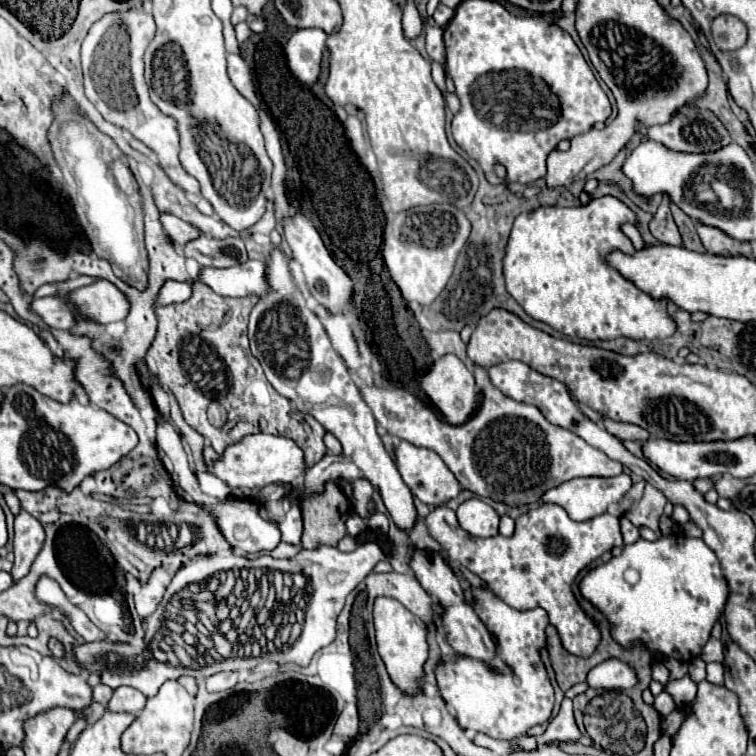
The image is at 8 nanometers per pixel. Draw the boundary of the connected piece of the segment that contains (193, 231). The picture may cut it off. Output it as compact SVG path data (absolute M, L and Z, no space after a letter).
M162 213L160 219L162 219L162 225L164 225L166 233L172 237L174 243L186 245L186 243L190 243L190 241L194 241L194 239L200 237L200 233L198 233L196 227L184 223L182 219L176 219L174 215L164 215L164 213Z

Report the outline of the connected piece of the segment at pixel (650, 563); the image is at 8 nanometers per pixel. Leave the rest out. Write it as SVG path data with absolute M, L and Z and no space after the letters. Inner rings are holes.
M682 533L676 535L660 535L656 541L638 539L632 545L624 545L618 557L612 557L608 563L598 565L588 571L580 581L580 593L586 601L592 603L608 621L612 639L622 649L632 649L636 643L642 643L652 655L678 659L680 663L690 663L696 659L706 645L712 625L724 611L724 603L728 597L728 583L720 571L720 561L716 553L702 541L694 537L686 537ZM626 569L636 569L640 579L636 585L628 585L624 579Z

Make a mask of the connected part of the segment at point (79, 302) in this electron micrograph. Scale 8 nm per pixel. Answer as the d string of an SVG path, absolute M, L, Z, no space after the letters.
M94 281L88 287L80 287L68 295L78 313L90 317L102 325L122 321L128 315L126 297L108 281Z

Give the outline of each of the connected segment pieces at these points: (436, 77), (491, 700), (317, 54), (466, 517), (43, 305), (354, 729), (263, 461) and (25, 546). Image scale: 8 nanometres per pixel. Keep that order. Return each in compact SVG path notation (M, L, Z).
M437 62L437 64L436 63L432 64L431 75L434 83L445 97L446 95L445 71L440 63Z
M466 589L464 593L488 631L498 637L496 657L514 671L494 671L490 663L458 657L456 663L446 661L436 669L440 693L446 705L456 711L460 727L510 741L518 735L526 735L530 727L546 723L552 715L554 689L540 659L540 649L546 643L544 629L548 625L548 615L540 607L528 611L512 609L488 589Z
M298 29L286 43L288 69L306 87L314 85L320 77L326 37L322 29Z
M468 499L458 509L460 527L472 537L494 537L498 533L498 513L482 499Z
M60 297L32 299L30 301L30 311L36 313L50 329L70 329L72 323L74 323L70 307L60 311Z
M348 703L334 725L334 733L346 739L354 739L358 735L358 725L360 725L360 719L356 711L356 703Z
M266 433L244 437L240 443L228 447L224 457L212 465L212 473L232 489L262 489L268 483L294 483L304 471L304 453L300 447L296 447L292 439Z
M20 509L20 513L14 517L14 567L10 571L14 583L28 575L42 543L44 529L32 515Z

